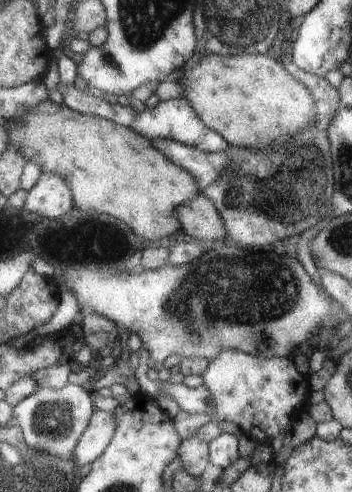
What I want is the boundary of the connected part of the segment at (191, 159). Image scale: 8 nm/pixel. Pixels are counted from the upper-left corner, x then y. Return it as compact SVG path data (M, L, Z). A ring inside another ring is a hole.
M162 138L148 139L148 144L175 166L190 172L190 176L196 182L198 193L202 193L206 186L210 186L216 178L220 178L220 174L230 166L230 158L226 151L206 153Z

